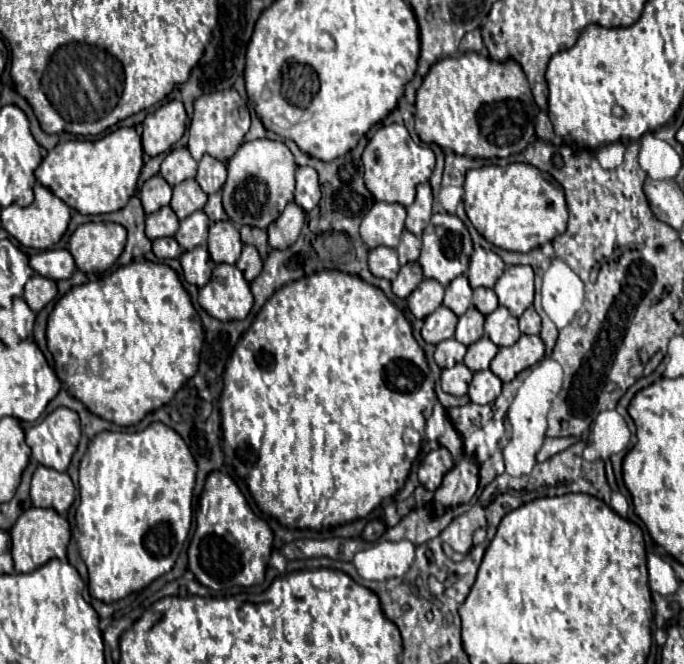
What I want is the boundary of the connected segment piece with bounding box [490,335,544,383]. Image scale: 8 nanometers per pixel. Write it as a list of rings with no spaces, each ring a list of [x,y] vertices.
[[[522,335],[514,345],[502,347],[492,359],[490,369],[504,381],[512,381],[522,369],[544,359],[544,343],[538,335]]]

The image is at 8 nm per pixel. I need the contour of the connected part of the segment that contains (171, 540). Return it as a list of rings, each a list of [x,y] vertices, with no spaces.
[[[150,423],[144,431],[136,431],[136,433],[112,433],[112,431],[102,431],[98,433],[90,445],[87,452],[79,465],[79,498],[80,507],[76,509],[76,524],[80,529],[80,539],[77,545],[80,557],[84,559],[86,567],[88,567],[88,591],[92,597],[104,601],[104,603],[112,603],[118,601],[126,595],[130,595],[132,591],[140,591],[146,585],[150,585],[154,579],[158,579],[160,575],[168,573],[176,559],[178,553],[188,537],[190,531],[190,523],[192,523],[192,491],[194,491],[194,479],[196,479],[196,461],[188,449],[188,445],[184,443],[184,439],[168,425],[164,423]]]

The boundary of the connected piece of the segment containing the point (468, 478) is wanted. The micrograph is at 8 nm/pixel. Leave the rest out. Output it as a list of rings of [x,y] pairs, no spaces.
[[[464,455],[452,471],[444,477],[442,485],[434,493],[434,511],[440,515],[446,507],[454,507],[460,503],[468,503],[476,489],[480,479],[480,465],[472,455]]]

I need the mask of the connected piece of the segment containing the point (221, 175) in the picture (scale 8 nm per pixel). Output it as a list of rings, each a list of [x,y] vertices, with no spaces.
[[[204,155],[198,165],[196,181],[202,187],[202,191],[208,195],[220,191],[222,185],[226,183],[226,165],[212,155]]]

